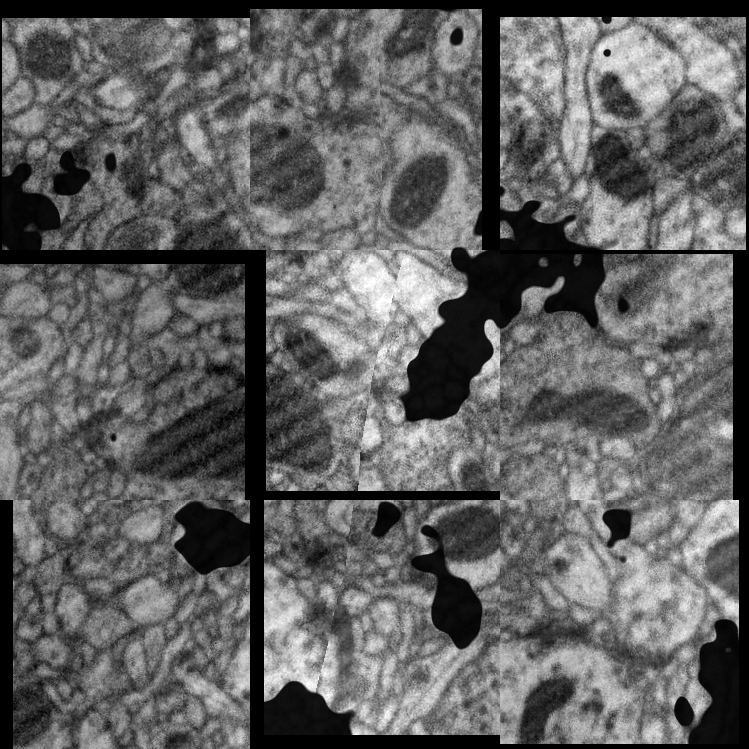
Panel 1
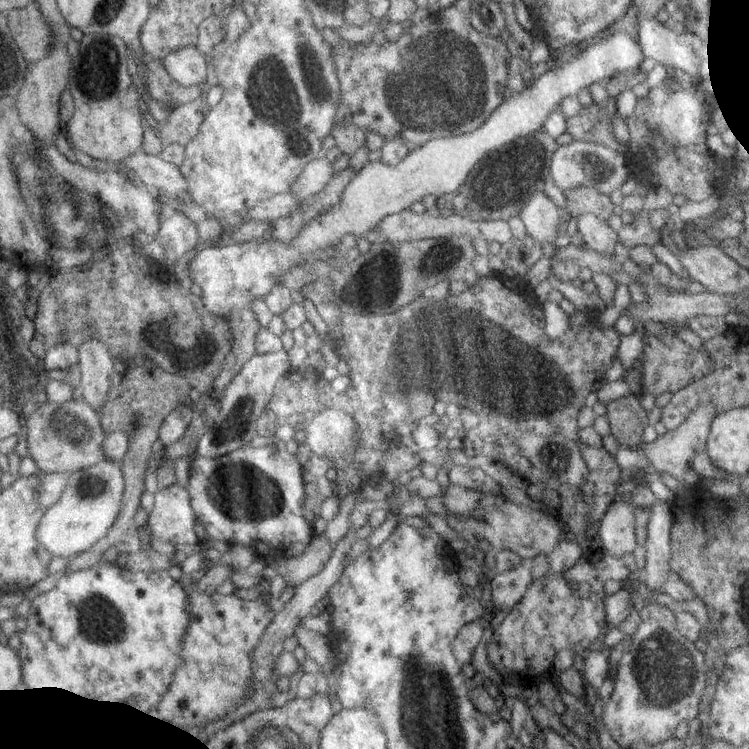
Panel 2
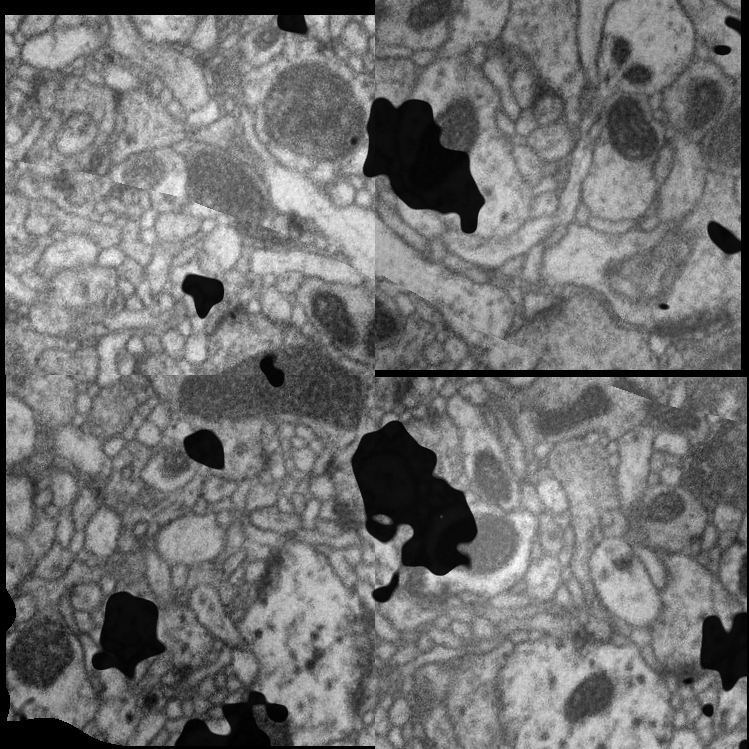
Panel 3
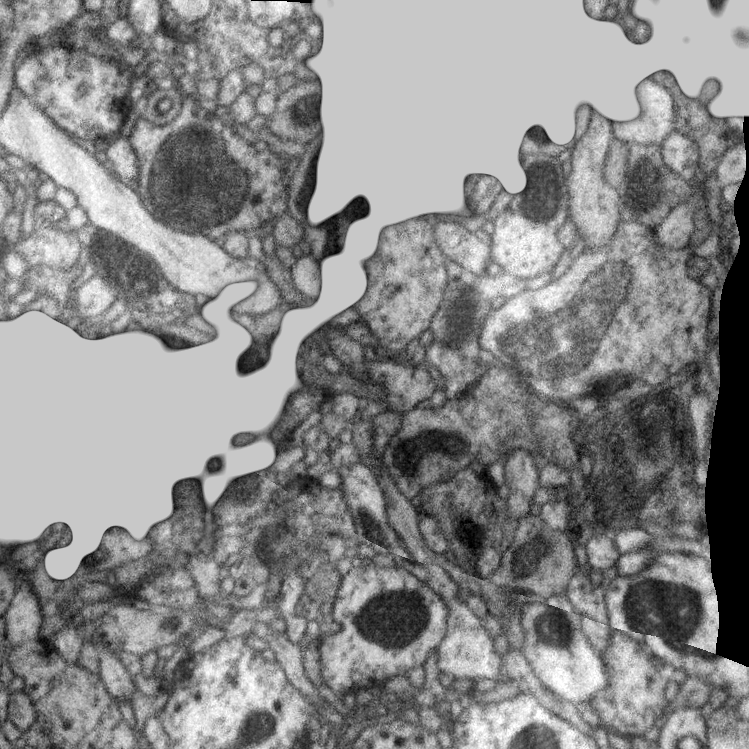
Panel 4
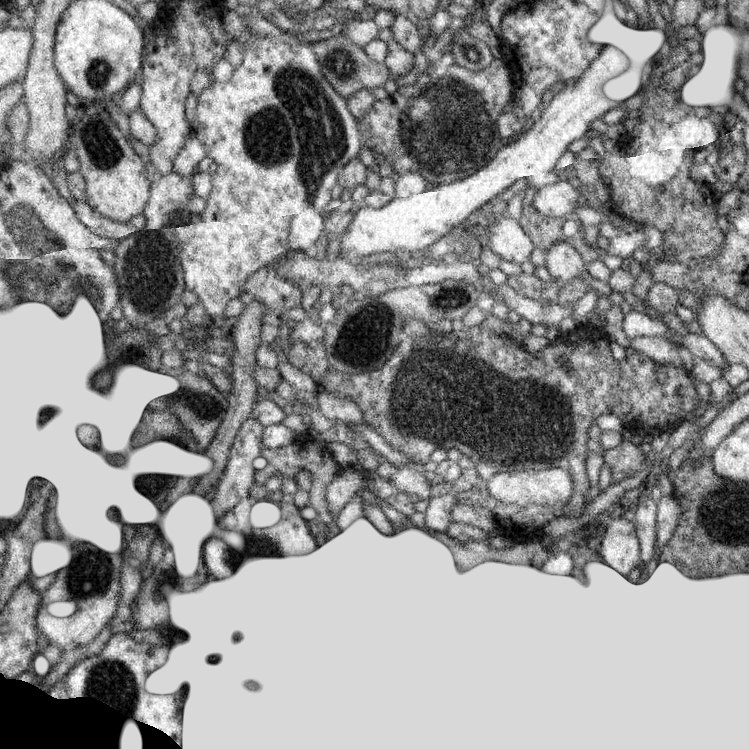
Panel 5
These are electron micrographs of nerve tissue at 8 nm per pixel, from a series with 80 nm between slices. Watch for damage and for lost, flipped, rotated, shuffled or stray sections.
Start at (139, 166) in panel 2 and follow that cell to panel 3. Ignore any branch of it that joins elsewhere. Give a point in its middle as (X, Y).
(487, 254)

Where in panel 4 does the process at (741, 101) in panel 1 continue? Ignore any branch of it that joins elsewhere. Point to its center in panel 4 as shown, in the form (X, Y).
(681, 154)

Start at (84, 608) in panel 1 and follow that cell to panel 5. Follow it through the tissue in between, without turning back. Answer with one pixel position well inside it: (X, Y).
(620, 551)

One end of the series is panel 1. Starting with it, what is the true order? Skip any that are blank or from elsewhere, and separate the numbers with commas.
1, 3, 2, 4, 5

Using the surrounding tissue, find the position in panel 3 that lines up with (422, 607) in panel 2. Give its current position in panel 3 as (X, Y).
(289, 628)

